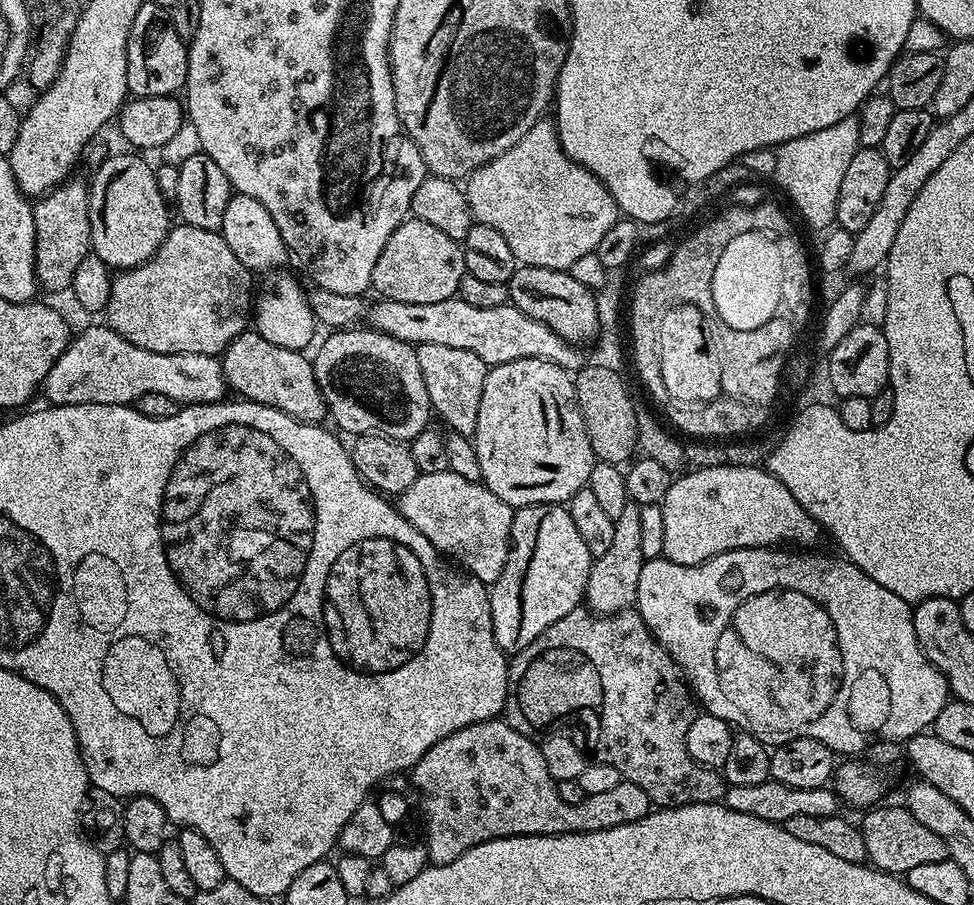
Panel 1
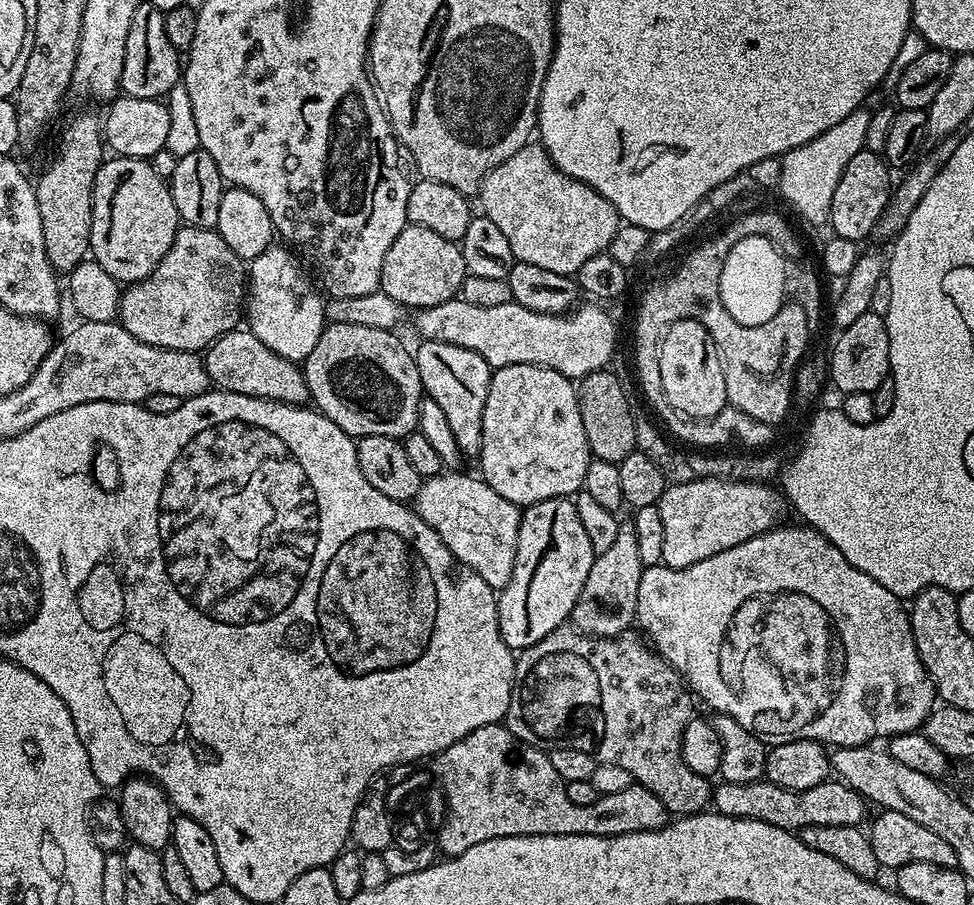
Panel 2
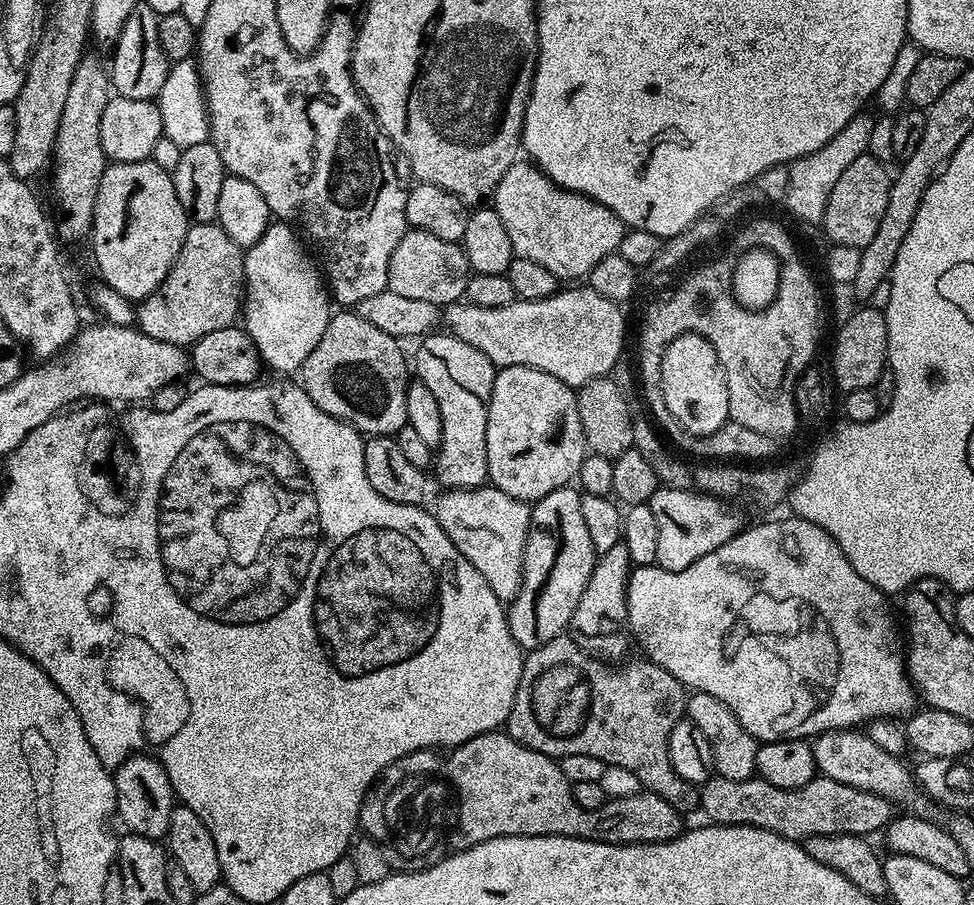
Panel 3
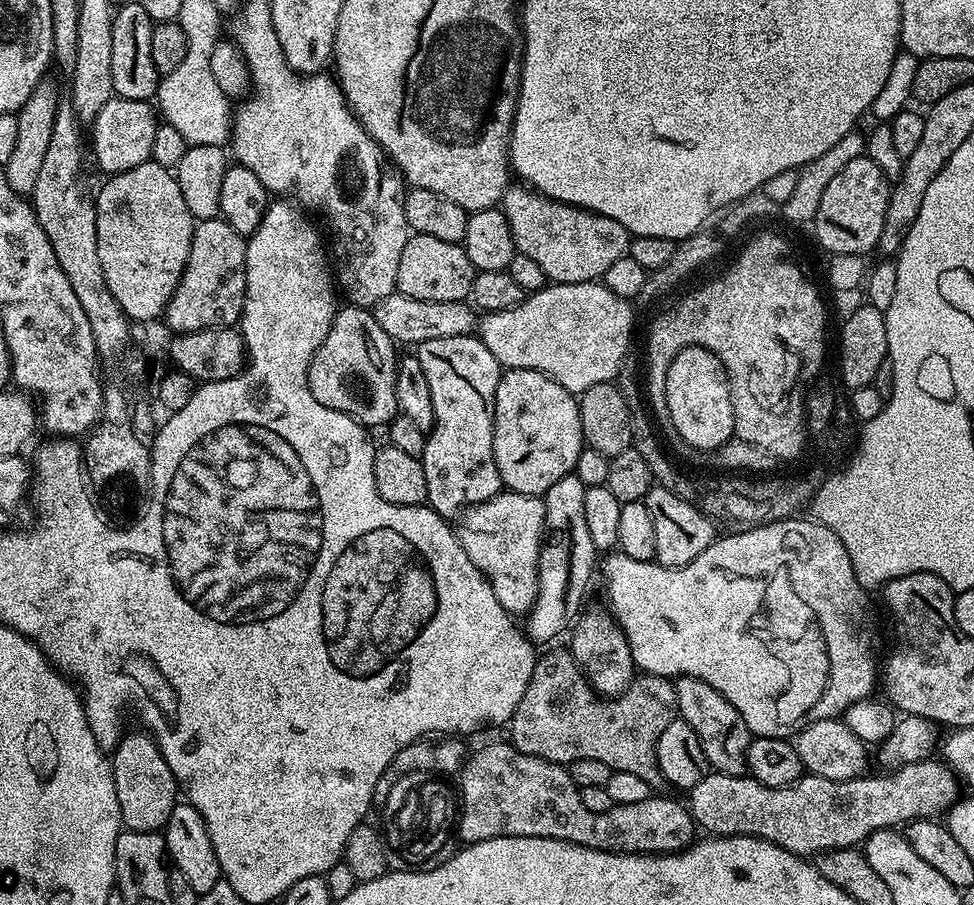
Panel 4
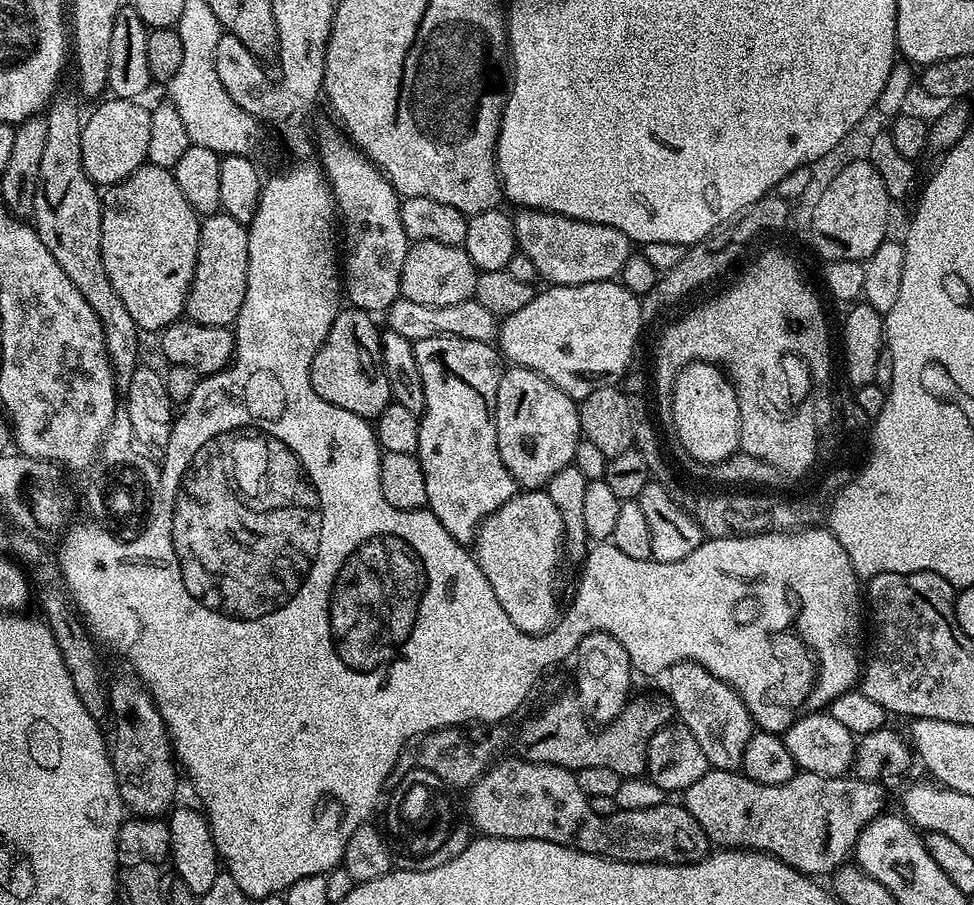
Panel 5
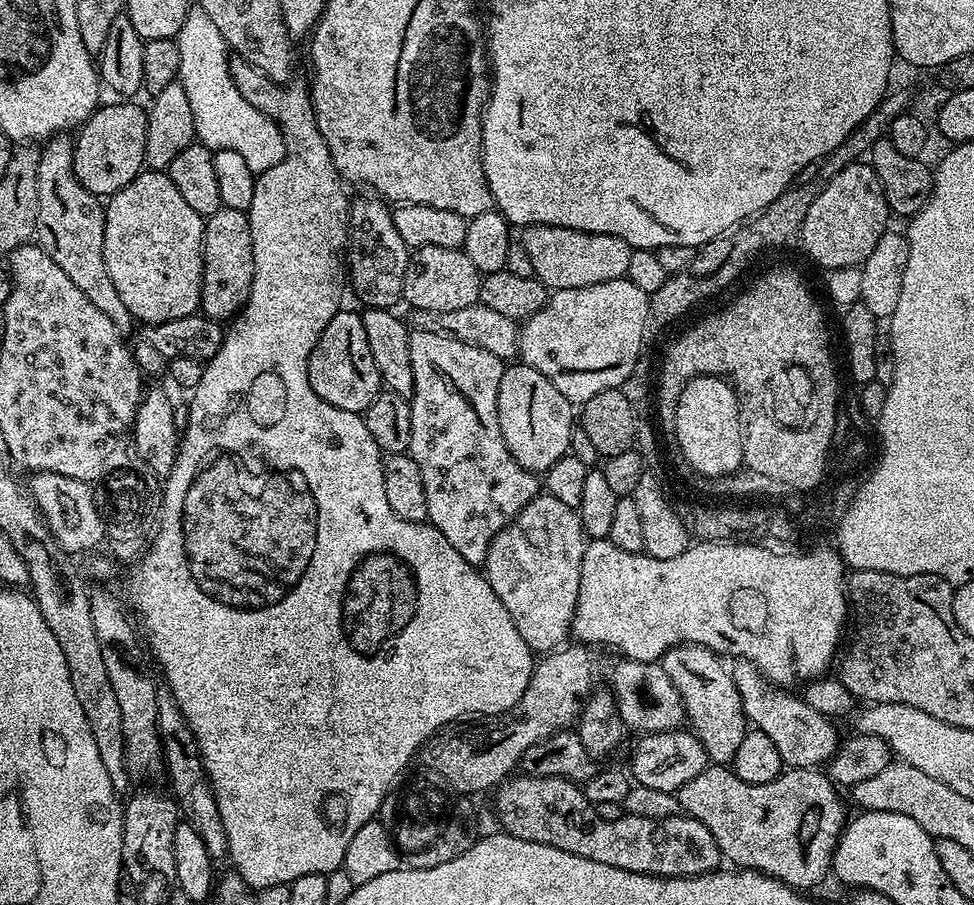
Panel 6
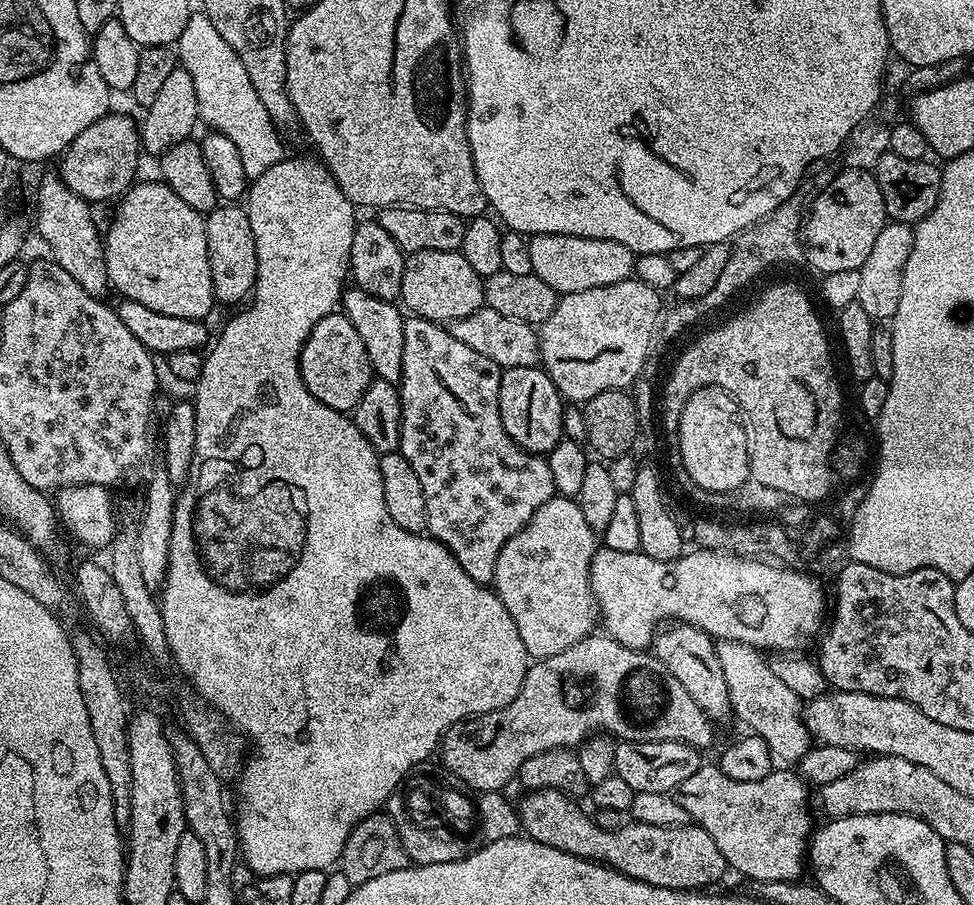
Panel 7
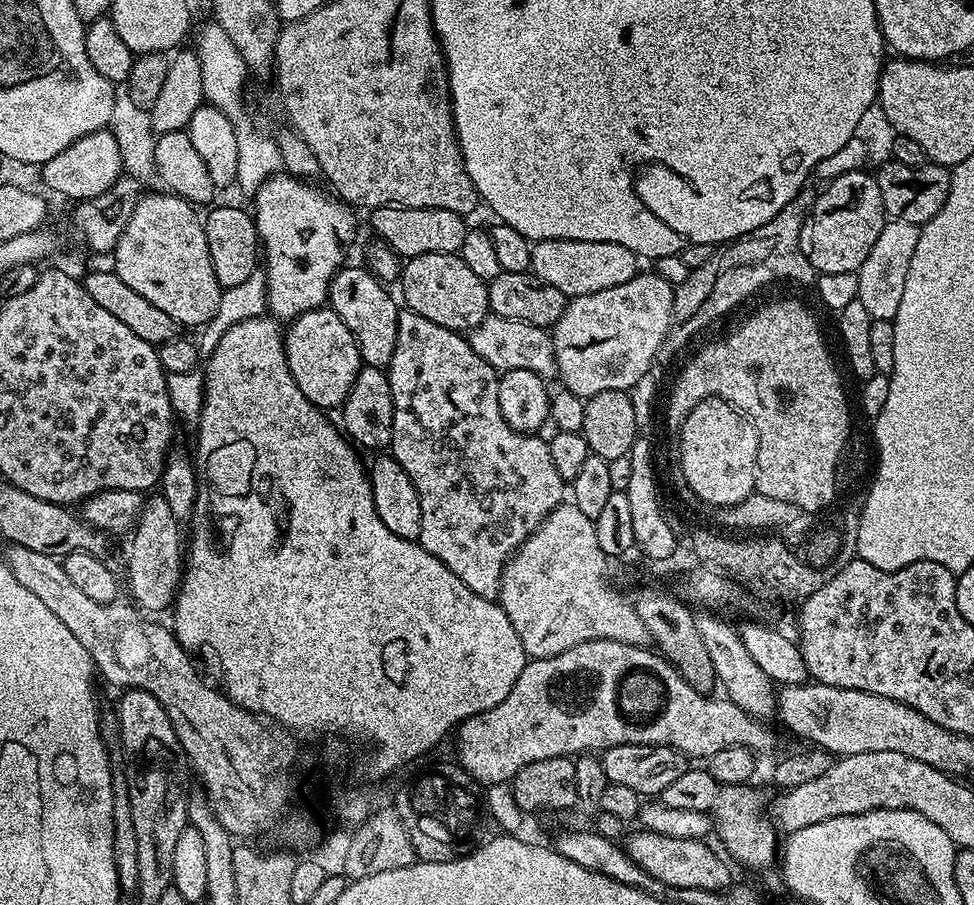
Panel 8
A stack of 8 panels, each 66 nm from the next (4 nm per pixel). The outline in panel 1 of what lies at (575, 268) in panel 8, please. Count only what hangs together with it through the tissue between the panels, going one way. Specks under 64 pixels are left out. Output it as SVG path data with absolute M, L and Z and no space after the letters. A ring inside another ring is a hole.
M541 118L525 136L521 138L514 146L510 146L510 150L506 150L498 158L494 158L490 162L486 162L481 168L472 171L472 175L467 177L466 191L468 201L470 202L470 210L472 211L472 219L477 224L485 224L494 230L498 230L498 234L502 234L502 238L506 238L506 246L510 246L510 250L514 254L517 265L523 266L542 266L543 268L553 268L559 272L571 270L574 262L578 262L578 258L582 258L586 254L596 251L598 242L602 242L602 237L606 235L606 230L610 230L610 226L614 226L614 222L618 218L618 209L614 198L606 190L606 186L596 177L593 172L586 170L580 164L575 164L569 160L568 156L562 150L560 140L556 136L556 126L551 119Z

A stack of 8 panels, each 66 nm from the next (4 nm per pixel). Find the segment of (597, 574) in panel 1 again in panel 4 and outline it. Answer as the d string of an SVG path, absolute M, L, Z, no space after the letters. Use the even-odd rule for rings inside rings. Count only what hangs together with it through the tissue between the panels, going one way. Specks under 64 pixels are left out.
M607 607L592 608L588 613L586 612L571 625L570 651L576 659L576 665L583 670L592 689L601 697L615 698L628 689L634 679L634 673L637 671L636 663L632 661L630 654L628 639L616 617Z

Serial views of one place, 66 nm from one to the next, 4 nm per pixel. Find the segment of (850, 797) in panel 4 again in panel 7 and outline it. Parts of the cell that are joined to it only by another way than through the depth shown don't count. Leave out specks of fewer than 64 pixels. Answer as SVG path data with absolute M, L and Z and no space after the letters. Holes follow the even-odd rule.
M701 763L698 770L694 770L694 774L690 774L690 778L686 778L686 782L682 782L676 787L674 797L689 815L690 821L697 824L702 830L706 830L706 834L710 834L710 838L714 838L714 842L718 845L718 850L722 850L722 858L726 858L729 869L734 873L741 872L744 876L749 876L752 882L761 880L798 880L805 875L806 872L806 853L810 848L810 837L814 832L814 823L812 824L812 816L808 813L808 791L809 785L795 771L784 770L788 772L780 772L774 770L770 774L766 774L766 778L758 778L758 782L734 782L734 778L726 778L726 774L722 774L722 770L715 763Z

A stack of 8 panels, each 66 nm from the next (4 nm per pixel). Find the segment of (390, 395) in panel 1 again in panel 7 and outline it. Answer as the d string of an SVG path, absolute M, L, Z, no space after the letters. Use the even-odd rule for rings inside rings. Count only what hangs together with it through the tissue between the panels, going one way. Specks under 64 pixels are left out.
M343 311L331 312L306 338L300 355L300 373L302 382L318 402L330 406L345 414L351 413L358 406L362 394L374 379L370 358L366 354L366 346L362 346L362 338L358 338L358 330L354 330L354 322L346 318Z

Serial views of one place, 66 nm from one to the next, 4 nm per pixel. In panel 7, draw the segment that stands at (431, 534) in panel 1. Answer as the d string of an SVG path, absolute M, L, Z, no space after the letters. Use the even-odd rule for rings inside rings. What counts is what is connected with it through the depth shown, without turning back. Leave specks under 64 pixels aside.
M559 494L551 496L526 527L502 546L496 563L494 592L500 597L500 604L506 606L508 618L516 627L516 636L522 638L522 646L529 657L545 660L550 654L562 654L566 646L574 646L583 636L593 635L595 628L592 627L598 624L598 605L592 596L588 571L597 547L597 533L590 530L575 499Z

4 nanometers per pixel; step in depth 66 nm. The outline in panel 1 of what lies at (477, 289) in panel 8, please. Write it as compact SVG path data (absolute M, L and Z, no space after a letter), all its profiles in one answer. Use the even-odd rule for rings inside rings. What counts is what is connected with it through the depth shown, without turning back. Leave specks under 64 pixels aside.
M409 218L390 234L382 254L378 254L371 291L394 302L442 302L459 293L464 275L464 249L458 241L430 226L430 222Z

